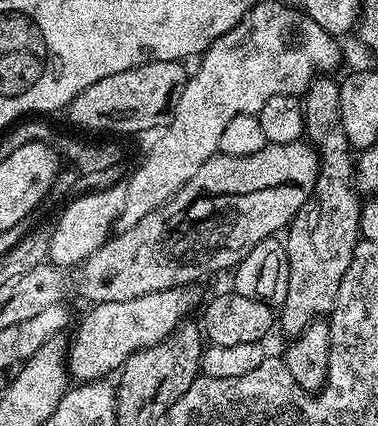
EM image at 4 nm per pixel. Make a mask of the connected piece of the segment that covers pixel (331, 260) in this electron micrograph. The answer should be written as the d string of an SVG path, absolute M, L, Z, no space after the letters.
M318 78L304 93L305 136L308 143L317 150L321 157L321 173L317 175L317 185L309 201L297 211L297 216L289 224L283 236L289 263L287 278L287 298L279 305L279 328L286 332L286 337L298 336L312 320L320 320L332 313L335 302L339 298L339 282L343 282L343 274L347 274L347 266L351 266L351 258L355 254L357 241L361 235L362 197L355 187L355 156L347 142L347 134L343 134L343 122L339 110L340 83L333 78Z

